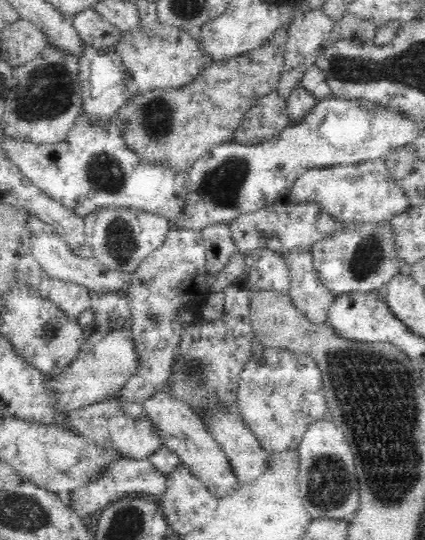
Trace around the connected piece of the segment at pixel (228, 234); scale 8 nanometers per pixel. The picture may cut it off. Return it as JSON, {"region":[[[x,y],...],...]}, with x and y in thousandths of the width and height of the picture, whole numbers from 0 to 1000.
{"region":[[[529,411],[492,415],[475,424],[475,441],[485,457],[487,496],[508,509],[555,467],[541,415]]]}

